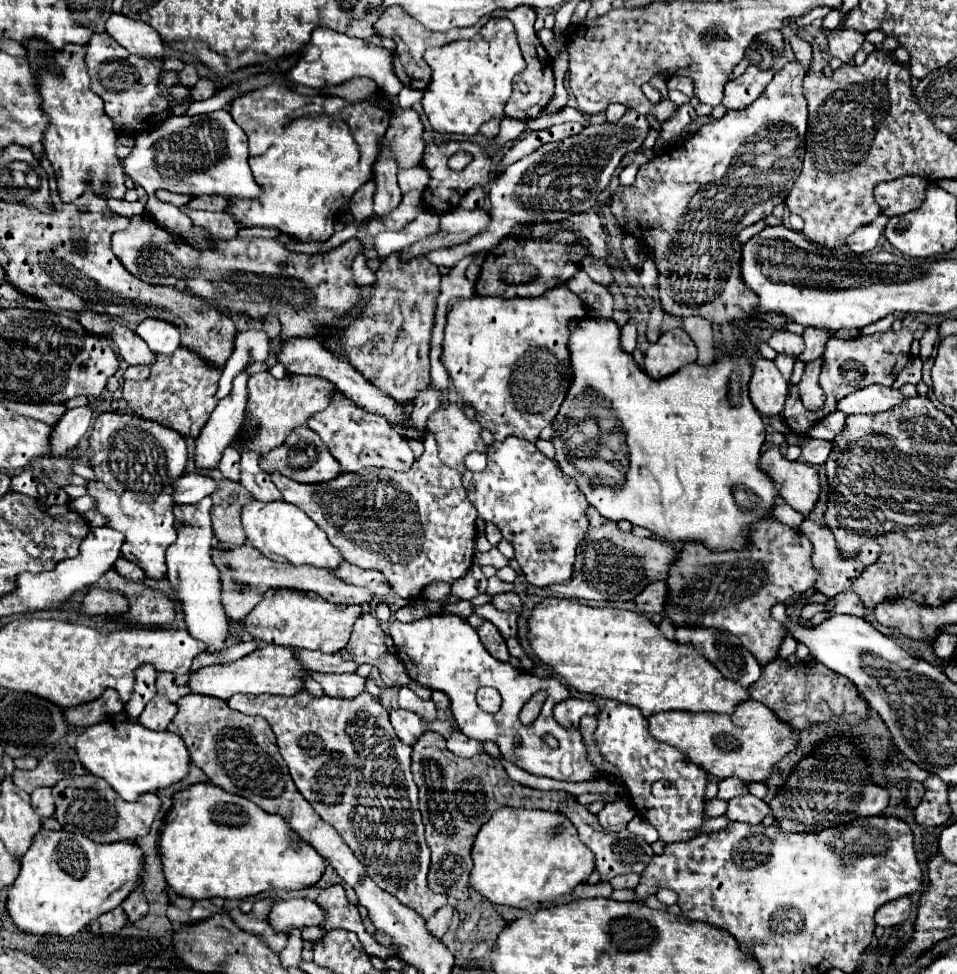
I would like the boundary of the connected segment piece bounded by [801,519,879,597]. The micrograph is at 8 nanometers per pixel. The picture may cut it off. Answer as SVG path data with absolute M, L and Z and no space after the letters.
M805 519L805 521L801 523L801 533L811 539L813 549L815 549L815 551L813 551L813 565L821 571L821 577L817 579L815 589L821 591L821 593L827 595L827 597L835 597L837 593L849 591L849 589L851 589L851 581L859 575L859 571L861 571L865 565L875 563L875 559L877 559L877 555L879 555L879 547L877 547L875 543L867 543L867 545L859 551L857 559L843 559L843 557L839 555L839 551L837 551L837 545L835 545L835 539L833 539L831 529L825 527L825 525L819 525L819 523L811 521L811 519Z

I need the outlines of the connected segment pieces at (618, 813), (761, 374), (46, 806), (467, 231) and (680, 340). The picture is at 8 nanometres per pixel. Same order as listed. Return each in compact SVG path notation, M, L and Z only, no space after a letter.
M619 799L615 803L607 803L599 813L597 819L607 831L621 831L627 823L635 817L635 807L627 799Z
M757 357L755 361L751 361L751 367L753 367L753 375L749 383L749 393L753 405L757 407L759 413L765 413L769 417L779 415L783 411L789 393L787 381L783 379L775 361L771 359Z
M39 787L31 793L31 807L35 809L35 813L39 813L41 817L53 817L55 813L55 805L53 805L53 797L51 797L51 789L49 787Z
M455 207L455 209L451 209L451 211L441 215L441 223L439 225L441 225L441 229L439 229L437 235L403 249L399 253L401 259L409 261L409 259L421 257L421 255L425 255L425 253L429 253L433 249L453 247L453 245L465 243L471 237L475 237L477 233L481 233L483 229L487 229L491 225L491 217L483 209L467 211L467 209Z
M671 329L671 331L665 331L659 335L659 341L651 343L647 353L645 353L645 363L643 363L643 369L649 377L653 379L661 379L661 377L667 377L675 371L679 371L681 367L693 363L697 359L697 349L693 345L693 341L689 339L689 335L683 331L683 329Z

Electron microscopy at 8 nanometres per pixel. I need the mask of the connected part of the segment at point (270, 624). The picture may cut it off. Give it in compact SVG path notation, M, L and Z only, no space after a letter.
M269 589L263 601L241 621L241 629L253 639L285 645L285 647L305 647L323 653L337 653L349 641L351 627L361 615L359 605L333 605L323 601L317 593L299 593L293 589Z

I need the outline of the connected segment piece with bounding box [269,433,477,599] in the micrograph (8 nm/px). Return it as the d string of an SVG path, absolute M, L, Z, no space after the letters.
M433 433L425 437L423 457L415 459L407 473L371 469L363 473L341 473L335 481L323 481L323 485L303 485L271 471L269 477L283 493L287 503L295 503L323 529L341 553L343 559L365 569L377 569L393 587L393 593L405 599L417 599L421 589L433 581L453 583L465 575L471 567L471 551L475 543L475 519L477 511L469 503L461 485L461 475L439 461L439 445Z

